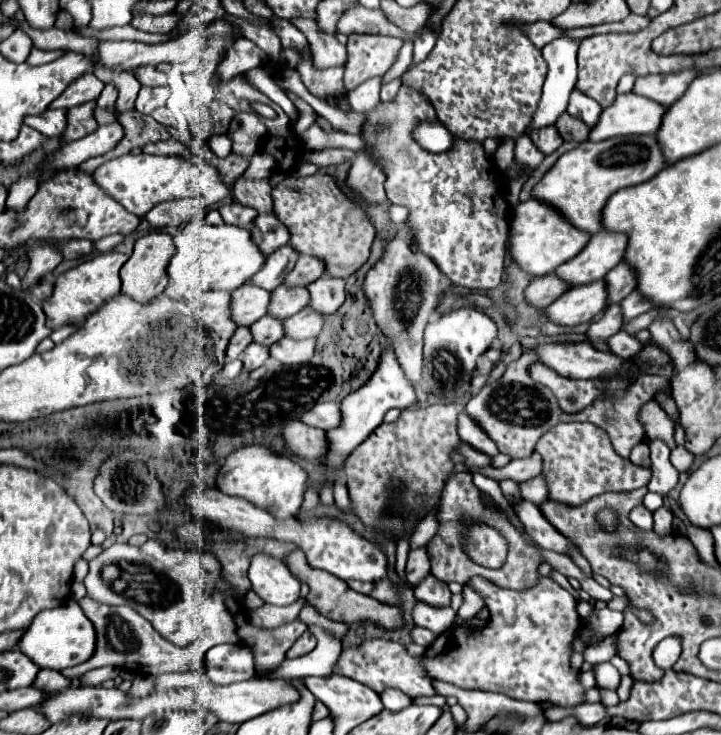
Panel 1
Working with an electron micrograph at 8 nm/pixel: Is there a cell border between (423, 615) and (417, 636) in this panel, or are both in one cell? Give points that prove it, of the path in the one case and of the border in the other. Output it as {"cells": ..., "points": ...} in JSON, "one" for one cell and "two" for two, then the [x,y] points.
{"cells":"two","points":[[415,626],[431,630],[432,632],[434,632],[434,634],[437,635]]}

